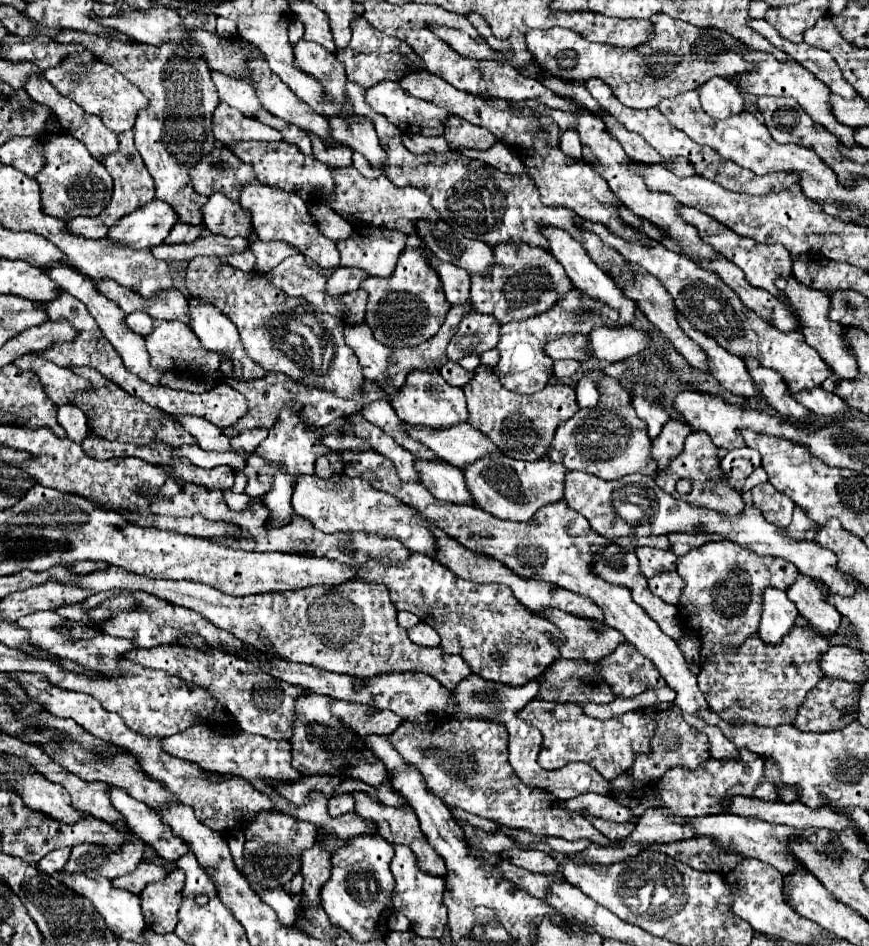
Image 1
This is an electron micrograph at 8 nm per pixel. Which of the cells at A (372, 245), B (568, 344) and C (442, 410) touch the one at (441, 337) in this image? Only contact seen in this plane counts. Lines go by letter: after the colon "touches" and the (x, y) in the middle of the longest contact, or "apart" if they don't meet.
A: apart
B: apart
C: touches (417, 370)

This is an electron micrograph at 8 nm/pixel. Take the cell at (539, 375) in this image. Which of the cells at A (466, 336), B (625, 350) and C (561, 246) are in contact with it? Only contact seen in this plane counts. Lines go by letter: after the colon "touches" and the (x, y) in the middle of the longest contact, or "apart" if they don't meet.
A: touches (499, 335)
B: touches (602, 326)
C: touches (602, 301)

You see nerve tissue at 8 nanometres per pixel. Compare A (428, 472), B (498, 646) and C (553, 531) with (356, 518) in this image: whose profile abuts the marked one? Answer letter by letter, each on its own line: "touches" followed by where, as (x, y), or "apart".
A: apart
B: touches (423, 554)
C: touches (403, 503)

